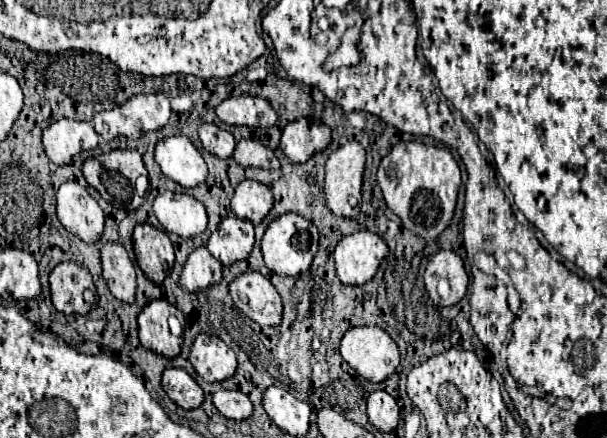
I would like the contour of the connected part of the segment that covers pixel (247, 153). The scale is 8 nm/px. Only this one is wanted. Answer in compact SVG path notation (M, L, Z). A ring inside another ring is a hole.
M242 139L236 145L234 161L242 167L262 167L262 169L278 169L280 161L276 159L274 151L264 147L254 139Z

